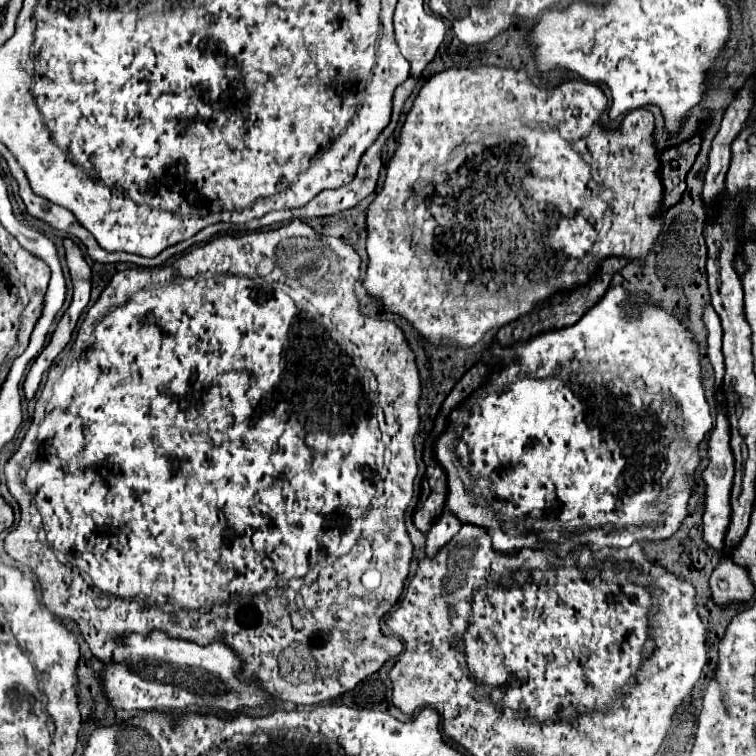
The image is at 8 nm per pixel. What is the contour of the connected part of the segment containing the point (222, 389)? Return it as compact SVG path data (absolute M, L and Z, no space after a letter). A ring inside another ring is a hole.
M297 220L297 232L293 232L293 228L285 228L285 226L283 226L283 228L279 228L279 230L260 230L260 231L258 231L258 232L257 232L257 231L253 231L253 232L247 232L247 233L245 233L245 234L243 234L243 235L241 235L241 236L234 236L234 235L232 235L232 234L226 234L226 235L224 235L224 236L218 236L218 237L216 237L216 238L215 238L215 240L211 240L211 242L207 242L207 244L203 244L203 246L197 246L197 248L193 248L193 250L191 250L191 252L187 252L187 253L186 253L186 254L184 254L184 255L182 255L182 256L181 256L181 257L179 257L179 258L177 258L177 260L175 260L175 261L174 261L174 262L173 262L173 264L170 264L170 265L167 265L167 266L162 266L162 267L161 267L161 266L159 266L159 269L151 269L151 270L150 270L150 269L143 269L143 270L142 270L142 269L134 269L134 268L129 268L129 270L125 270L125 271L122 271L122 272L117 272L117 274L115 274L115 276L113 276L113 278L111 278L111 280L109 280L109 284L107 284L107 288L105 288L105 290L103 290L103 292L101 292L101 296L99 296L99 300L97 300L97 302L96 302L96 304L95 304L95 306L93 306L93 308L91 308L91 310L89 310L89 313L87 313L87 315L86 315L86 317L85 317L85 322L83 322L83 326L81 326L81 332L91 332L91 334L89 334L89 338L87 338L87 340L81 340L81 342L79 342L79 340L77 340L77 342L75 342L75 344L73 344L73 348L71 348L71 354L73 354L73 356L75 356L75 358L73 358L73 360L71 360L71 364L69 364L69 366L67 366L67 368L65 368L65 370L63 370L63 374L61 374L61 376L59 376L59 380L57 380L57 382L55 382L55 384L53 384L53 396L51 396L51 400L49 400L49 402L47 402L47 407L46 407L46 410L45 410L45 420L43 420L43 424L41 424L41 426L39 426L39 429L38 429L38 430L35 430L35 434L38 434L38 439L39 439L39 441L40 441L40 443L41 443L41 446L43 446L43 448L45 448L45 452L41 452L41 454L39 454L39 442L37 442L37 438L35 438L35 436L31 436L31 434L27 434L27 438L25 438L25 440L23 440L23 444L21 444L21 448L19 448L19 450L17 450L17 452L15 452L15 454L13 454L13 456L11 456L11 458L10 458L10 459L9 459L9 460L8 460L8 461L7 461L7 462L15 462L15 468L17 468L17 470L18 470L18 469L19 469L19 466L25 466L25 468L27 468L27 470L25 470L25 476L23 476L23 480L25 480L25 486L27 486L27 488L29 488L29 496L31 496L31 498L29 498L29 500L27 500L27 502L17 502L17 503L18 503L18 505L19 505L19 507L20 507L20 522L19 522L19 524L18 524L18 525L17 525L17 528L13 528L13 530L11 530L11 532L9 532L9 534L7 534L7 538L5 538L5 550L7 550L7 554L9 554L9 556L11 556L11 558L13 558L13 560L17 560L17 562L21 562L21 564L27 564L27 566L29 566L29 568L31 568L31 570L33 570L33 574L35 574L35 576L37 576L37 580L39 580L39 584L41 584L41 590L43 590L43 602L45 602L45 606L47 606L47 610L49 610L49 612L51 612L51 614L55 614L55 616L57 616L57 618L61 618L61 620L73 620L73 622L77 622L77 626L79 626L79 630L81 630L81 634L83 634L83 638L85 638L85 642L87 642L87 644L89 644L89 648L91 648L91 652L93 652L93 656L97 656L97 658L99 658L99 660L101 660L101 662L105 662L105 664L111 664L111 662L113 662L113 650L115 650L115 648L117 648L117 646L119 646L119 640L117 640L117 638L121 638L121 636L125 636L125 634L131 634L131 632L137 632L137 634L143 634L143 636L147 636L147 634L151 634L151 632L155 632L155 630L161 630L161 632L165 632L165 634L167 634L167 636L171 636L171 638L185 638L185 640L193 640L193 642L197 642L197 644L199 644L199 646L203 646L203 644L205 644L205 646L207 646L207 644L209 644L209 642L213 642L213 640L217 640L217 638L221 638L221 640L223 640L223 642L225 642L225 644L227 644L227 646L229 646L229 648L231 648L231 650L233 650L233 652L237 652L237 656L239 656L239 658L241 658L241 660L243 660L243 668L241 668L241 672L239 672L239 674L237 674L237 676L241 676L241 680L243 680L243 682L251 682L251 680L259 680L259 684L261 684L261 688L263 688L263 690L267 690L267 692L269 692L269 694L273 694L273 696L277 696L277 698L281 698L281 700L287 700L287 702L293 702L293 704L319 704L319 702L325 702L325 700L331 700L331 698L335 698L335 696L339 696L339 694L343 694L343 692L349 692L349 690L353 690L353 688L355 688L355 684L359 684L359 682L361 682L361 680L363 680L363 678L367 678L367 676L371 676L371 674L373 674L373 672L377 672L377 670L379 670L379 668L381 668L381 666L383 666L383 662L385 662L385 660L387 660L387 658L389 658L389 656L397 656L397 654L399 654L399 652L401 652L401 646L403 646L403 644L401 644L401 642L399 642L399 640L397 640L397 638L385 638L385 636L383 636L383 634L381 634L381 626L379 626L379 620L381 620L381 618L383 618L383 614L385 614L385 612L389 612L389 610L391 610L391 606L393 606L393 604L395 604L395 602L397 602L397 598L399 598L399 596L401 596L401 590L403 590L403 582L405 582L405 578L407 578L407 574L409 574L409 564L411 564L411 561L412 561L412 557L413 557L413 544L411 544L411 538L409 538L409 536L407 536L407 532L405 532L405 506L391 506L391 502L383 502L383 500L381 500L381 518L373 518L373 520L371 520L371 522L375 522L375 524L373 524L373 528L371 528L371 532L365 532L365 536L369 536L369 538L363 538L363 540L360 540L360 539L361 539L361 538L362 538L362 533L361 533L361 536L360 536L360 538L359 538L359 539L358 539L358 541L357 541L357 543L356 543L356 544L355 544L355 545L354 545L354 547L353 547L353 548L352 548L352 549L351 549L351 550L350 550L350 552L349 552L349 553L348 553L348 554L346 554L346 555L344 555L344 556L343 556L343 557L341 557L341 558L340 558L340 559L338 559L338 560L337 560L337 561L336 561L336 562L335 562L335 563L334 563L334 568L335 568L335 570L336 570L336 574L335 574L335 575L336 575L336 578L337 578L337 580L335 580L335 578L325 578L325 576L323 576L323 580L316 580L316 579L317 579L317 578L318 578L318 576L319 576L319 573L320 573L320 571L321 571L321 570L322 570L322 569L323 569L323 568L325 568L325 567L326 567L326 559L325 559L325 558L327 558L327 554L329 554L329 548L337 548L337 546L339 546L339 542L341 542L341 534L343 534L343 532L345 532L345 530L347 530L347 528L349 528L349 526L351 526L351 524L353 524L353 522L355 522L355 520L359 520L359 518L361 518L361 516L363 516L363 512L365 512L365 510L369 510L369 506L371 506L371 500L373 500L373 498L375 498L375 476L377 476L377 468L375 468L375 464L377 464L377 460L383 460L383 452L385 452L385 444L383 444L383 442L381 442L381 432L379 432L379 426L377 426L377 420L351 420L351 414L375 414L375 408L373 408L373 402L371 402L371 398L369 398L369 394L367 394L367 392L365 392L365 388L363 388L363 382L361 382L361 380L359 380L359 378L362 378L362 375L375 375L375 374L373 374L373 370L369 370L369 366L375 366L375 368L397 368L397 366L401 366L401 368L403 368L403 366L405 366L405 368L407 368L407 366L417 366L417 364L415 364L415 356L413 356L413 352L411 352L411 348L409 348L409 344L407 344L407 340L405 340L405 350L403 350L403 332L401 332L401 328L397 328L397 326L395 326L395 324L393 324L393 322L383 322L383 320L373 320L373 318L367 318L367 316L363 316L363 314L361 314L361 312L359 312L359 302L357 302L357 298L355 298L355 292L353 292L353 286L355 286L355 282L357 282L357 280L359 280L359 264L361 264L361 260L359 260L359 254L357 254L357 252L355 252L355 250L353 250L353 248L351 248L351 246L349 246L349 244L345 244L345 242L341 242L341 240L337 240L337 238L333 238L333 236L321 236L321 234L315 234L315 236L313 236L313 230L311 230L311 228L309 228L309 226L299 226L299 220ZM301 236L311 236L311 244L315 244L315 246L321 246L321 248L327 248L327 252L319 252L319 250L317 250L317 252L313 252L313 254L315 254L315 256L307 256L307 252L311 252L311 250L307 250L307 248L301 248ZM263 258L269 258L269 260L271 260L271 262L273 262L273 270L271 270L271 272L269 272L269 274L267 274L267 278L265 278L265 280L261 280L261 276L257 276L257 266L259 266L259 262L261 262L261 260L263 260ZM301 300L307 300L307 304L305 304L305 305L304 305L304 304L303 304L303 303L301 303L301 304L299 304L299 302L301 302ZM351 359L352 359L352 360L353 360L353 361L352 361L352 362L353 362L353 364L354 364L354 366L355 366L355 367L356 367L356 369L357 369L357 371L358 371L358 377L359 377L359 378L357 378L357 376L353 376L353 374L351 374ZM105 420L113 420L113 428L109 428L109 424L105 424ZM29 514L37 514L37 516L39 516L39 520L41 520L41 522L43 522L43 524L41 524L41 522L39 522L39 524L37 524L37 526L29 526L29 524L25 524L25 522L21 522L21 516L29 516ZM113 522L117 522L117 524L119 524L119 532L117 532L117 534L113 534L113 530L111 530L111 528L113 528ZM371 570L377 570L377 572L379 572L379 574L381 574L381 584L379 584L379 586L377 586L377 588L373 588L373 590L369 590L369 588L365 588L365 586L363 586L363 580L371 580ZM342 580L346 580L346 581L347 581L347 582L348 582L348 584L349 584L349 586L348 586L348 587L347 587L347 588L345 588L345 590L339 590L339 586L333 586L333 584L335 584L335 582L340 582L340 581L342 581ZM101 598L107 598L107 600L109 600L109 604L107 604L107 606L105 606L105 608L99 608L99 606L97 606L97 600L101 600Z

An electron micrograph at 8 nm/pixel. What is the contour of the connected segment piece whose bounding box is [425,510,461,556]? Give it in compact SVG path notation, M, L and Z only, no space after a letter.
M443 510L441 516L435 518L435 522L431 524L429 532L427 532L427 548L425 552L429 556L433 556L445 542L449 542L449 538L453 538L461 528L461 522L455 514L451 514L449 510Z

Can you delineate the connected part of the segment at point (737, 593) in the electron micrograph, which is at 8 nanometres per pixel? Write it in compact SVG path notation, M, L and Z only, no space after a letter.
M721 554L717 570L713 570L711 574L711 592L713 592L713 600L719 606L731 602L737 604L747 602L755 592L755 586L749 578L749 568L739 566L729 556Z

